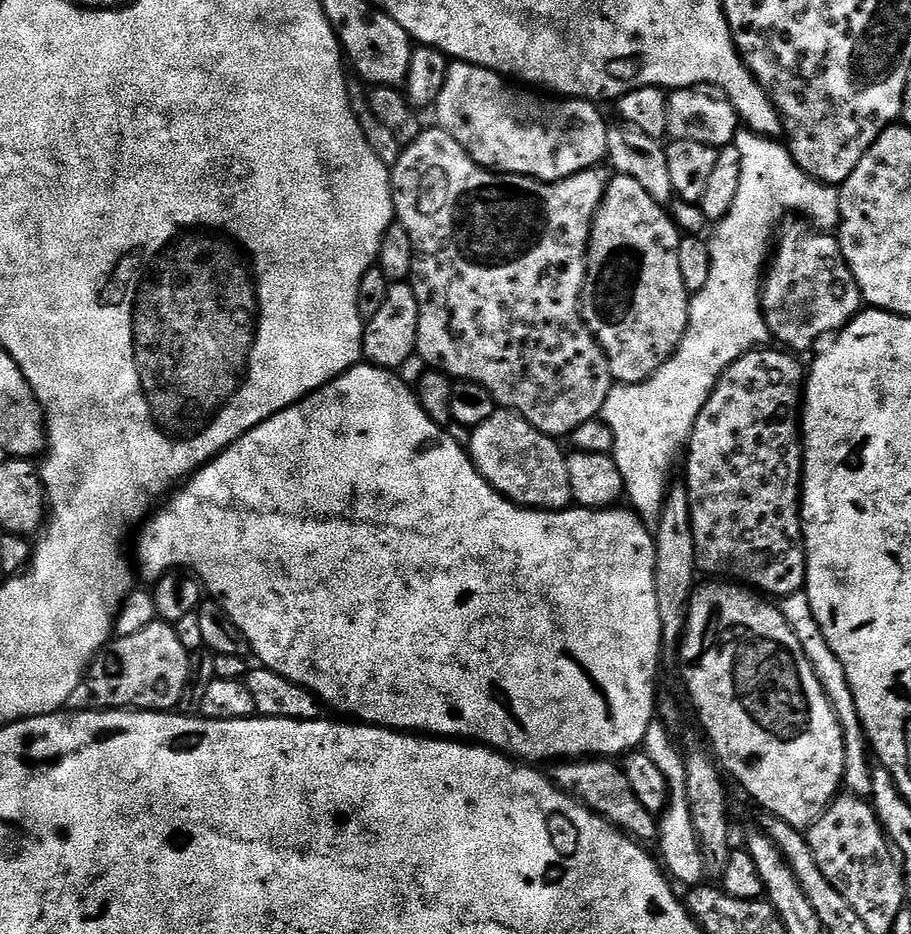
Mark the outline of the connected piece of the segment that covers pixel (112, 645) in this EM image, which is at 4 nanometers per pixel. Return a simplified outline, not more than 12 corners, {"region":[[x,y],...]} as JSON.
{"region":[[171,624],[116,636],[88,666],[104,710],[175,709],[190,653]]}

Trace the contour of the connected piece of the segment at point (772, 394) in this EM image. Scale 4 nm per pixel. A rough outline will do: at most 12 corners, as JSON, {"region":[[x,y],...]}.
{"region":[[806,368],[721,374],[686,445],[696,566],[805,587]]}

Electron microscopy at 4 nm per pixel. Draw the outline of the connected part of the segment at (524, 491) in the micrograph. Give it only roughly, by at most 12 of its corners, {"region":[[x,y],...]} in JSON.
{"region":[[519,412],[471,429],[480,477],[512,503],[573,503],[566,452]]}

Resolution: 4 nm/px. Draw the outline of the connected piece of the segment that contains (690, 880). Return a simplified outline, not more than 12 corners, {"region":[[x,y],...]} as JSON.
{"region":[[653,722],[643,752],[662,770],[668,806],[658,820],[658,856],[677,885],[706,873],[690,802],[686,756]]}

